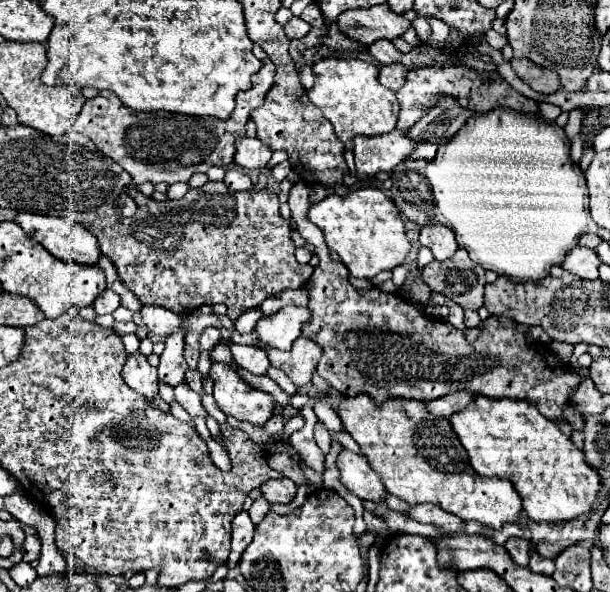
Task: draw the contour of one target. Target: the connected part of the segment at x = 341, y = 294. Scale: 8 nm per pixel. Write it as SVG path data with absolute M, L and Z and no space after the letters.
M299 181L289 191L289 207L291 217L297 223L297 231L305 241L315 245L315 253L319 257L319 265L315 267L311 275L311 321L303 323L301 335L313 339L321 349L321 365L323 371L319 375L335 389L339 389L343 395L359 395L369 393L377 403L383 403L389 397L403 397L403 399L419 399L419 401L431 401L435 397L443 397L453 391L471 391L477 395L485 395L491 399L527 399L531 401L539 413L543 413L547 419L559 419L561 407L569 403L569 395L579 385L579 375L571 375L567 365L555 357L551 349L545 347L533 347L523 333L515 329L515 321L503 315L491 315L487 321L483 321L483 333L477 341L469 343L465 333L455 329L451 323L435 321L425 313L423 305L415 305L397 293L383 293L377 287L371 289L355 289L349 283L349 269L341 261L333 261L329 255L329 249L323 241L323 233L307 221L307 209L311 207L309 201L309 185L305 181Z

